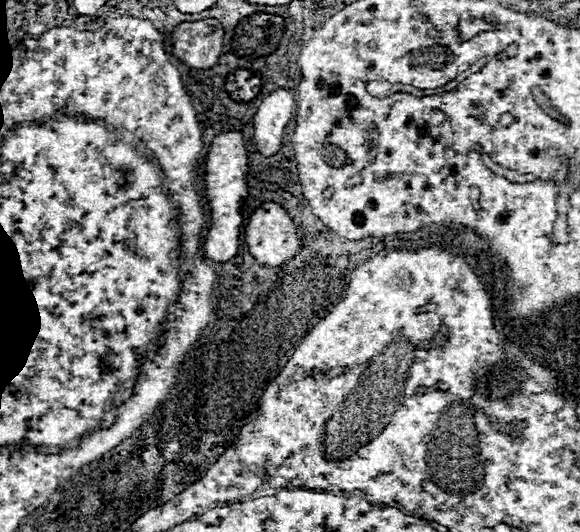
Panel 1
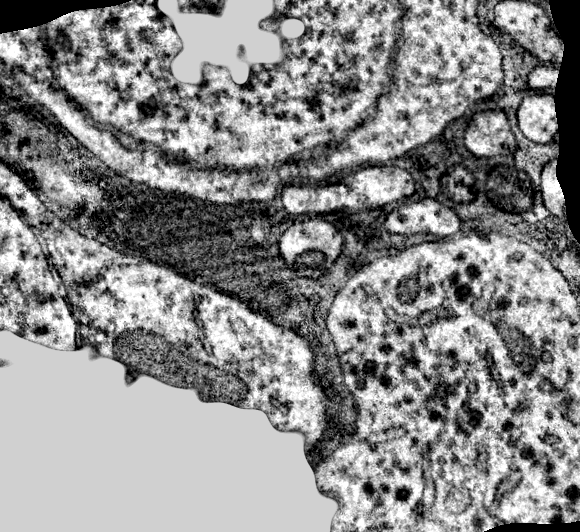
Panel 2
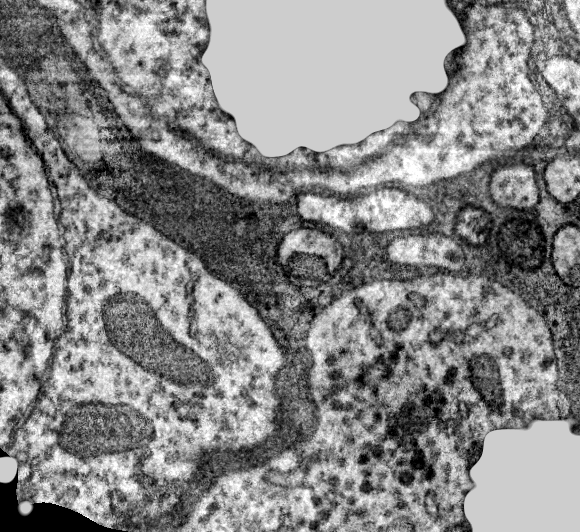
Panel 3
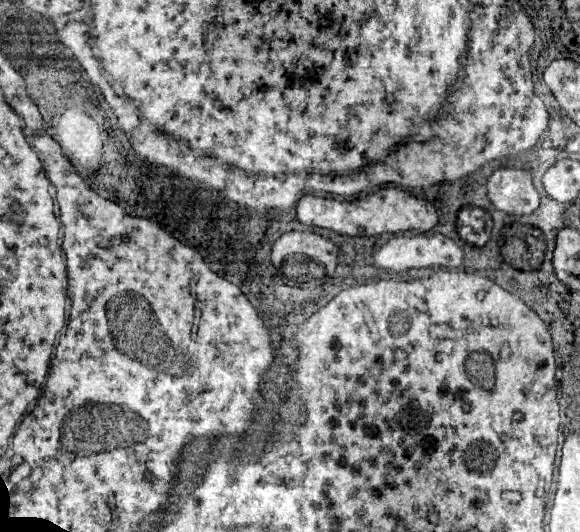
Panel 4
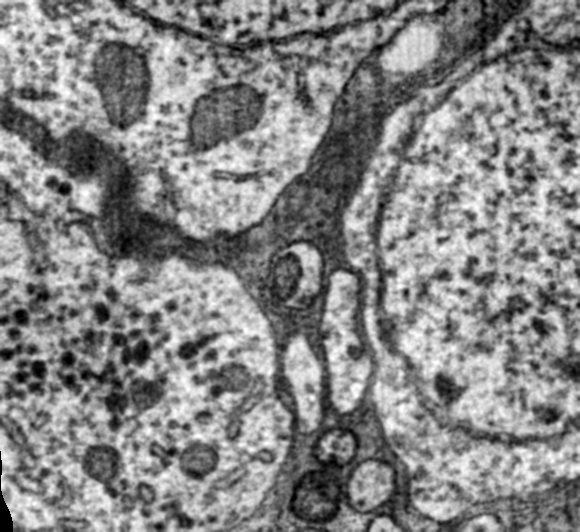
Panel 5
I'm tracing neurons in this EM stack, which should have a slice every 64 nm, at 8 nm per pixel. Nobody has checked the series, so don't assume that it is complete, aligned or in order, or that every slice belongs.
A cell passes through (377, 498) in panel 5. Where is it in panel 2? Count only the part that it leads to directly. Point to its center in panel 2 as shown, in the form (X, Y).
(490, 133)

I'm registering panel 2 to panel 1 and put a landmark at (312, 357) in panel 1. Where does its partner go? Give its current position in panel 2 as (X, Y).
(206, 307)

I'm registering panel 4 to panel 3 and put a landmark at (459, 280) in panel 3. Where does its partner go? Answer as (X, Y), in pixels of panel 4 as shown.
(459, 280)

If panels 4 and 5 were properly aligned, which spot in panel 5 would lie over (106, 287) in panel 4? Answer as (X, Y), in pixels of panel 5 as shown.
(262, 83)

